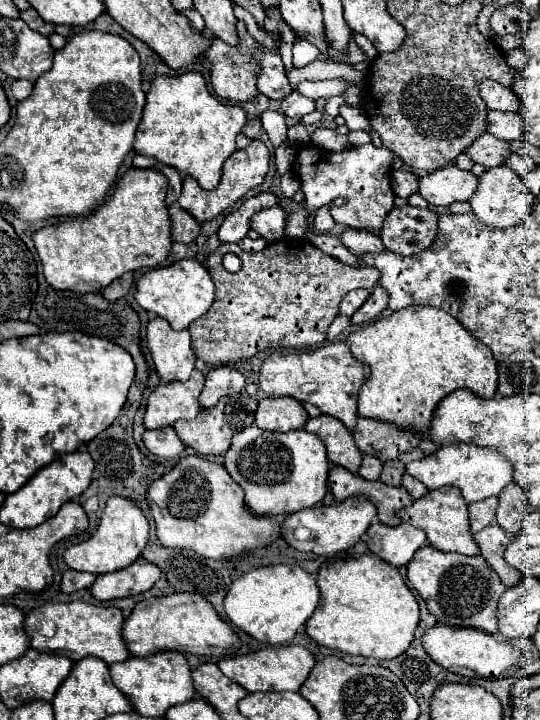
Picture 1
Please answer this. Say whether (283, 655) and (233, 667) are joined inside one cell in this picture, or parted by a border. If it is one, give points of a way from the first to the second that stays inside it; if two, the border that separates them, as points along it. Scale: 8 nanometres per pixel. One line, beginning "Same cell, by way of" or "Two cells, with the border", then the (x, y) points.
Same cell, by way of (272, 651), (237, 664)

